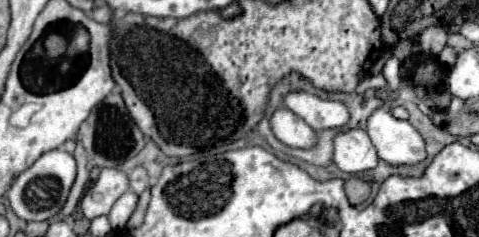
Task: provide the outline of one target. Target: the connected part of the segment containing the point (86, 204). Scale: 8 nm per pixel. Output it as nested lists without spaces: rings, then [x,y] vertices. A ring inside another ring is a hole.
[[[101,169],[95,185],[85,193],[79,207],[87,219],[109,215],[113,203],[129,189],[127,173],[117,169]]]

